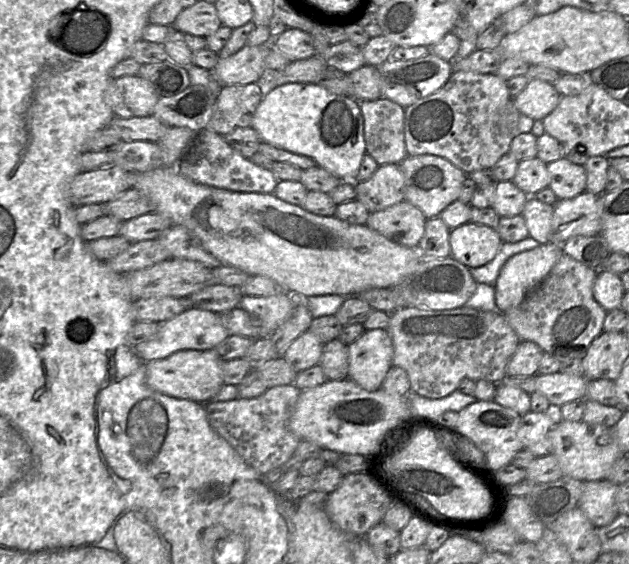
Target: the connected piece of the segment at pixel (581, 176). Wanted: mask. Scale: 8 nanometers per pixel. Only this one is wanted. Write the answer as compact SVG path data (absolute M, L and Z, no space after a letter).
M565 157L547 164L549 188L558 200L571 199L586 191L587 174L584 165L575 164Z

